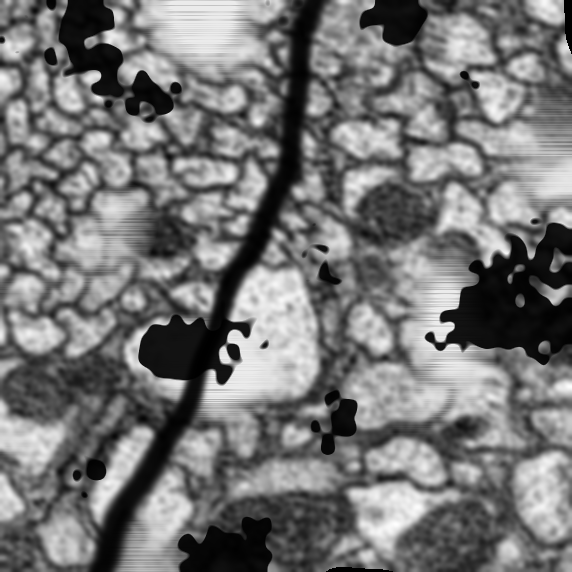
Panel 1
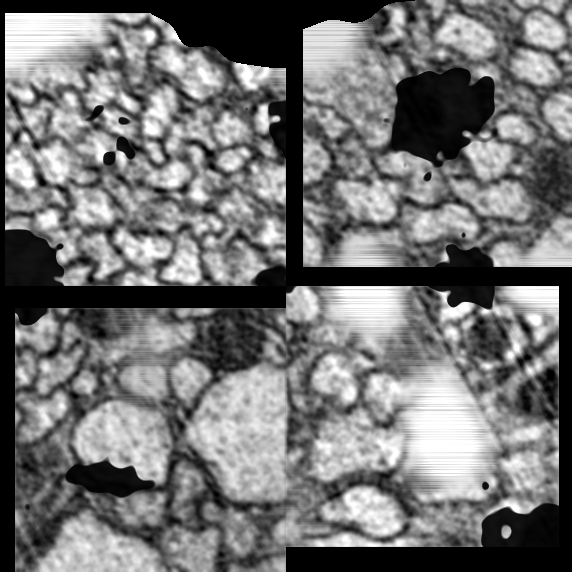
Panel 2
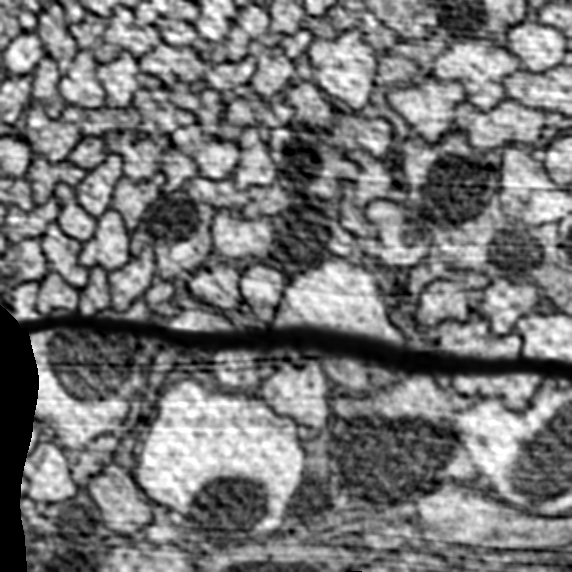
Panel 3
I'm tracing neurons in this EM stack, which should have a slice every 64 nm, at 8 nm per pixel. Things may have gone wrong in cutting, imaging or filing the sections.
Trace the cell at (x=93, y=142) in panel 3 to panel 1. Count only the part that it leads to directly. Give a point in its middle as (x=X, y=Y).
(x=64, y=156)

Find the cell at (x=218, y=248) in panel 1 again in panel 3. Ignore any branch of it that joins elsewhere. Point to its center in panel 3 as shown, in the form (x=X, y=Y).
(x=236, y=239)

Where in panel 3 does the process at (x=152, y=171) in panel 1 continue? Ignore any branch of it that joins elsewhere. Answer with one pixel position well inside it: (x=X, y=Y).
(x=178, y=167)

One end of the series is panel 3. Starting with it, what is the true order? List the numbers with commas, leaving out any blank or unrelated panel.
3, 2, 1

